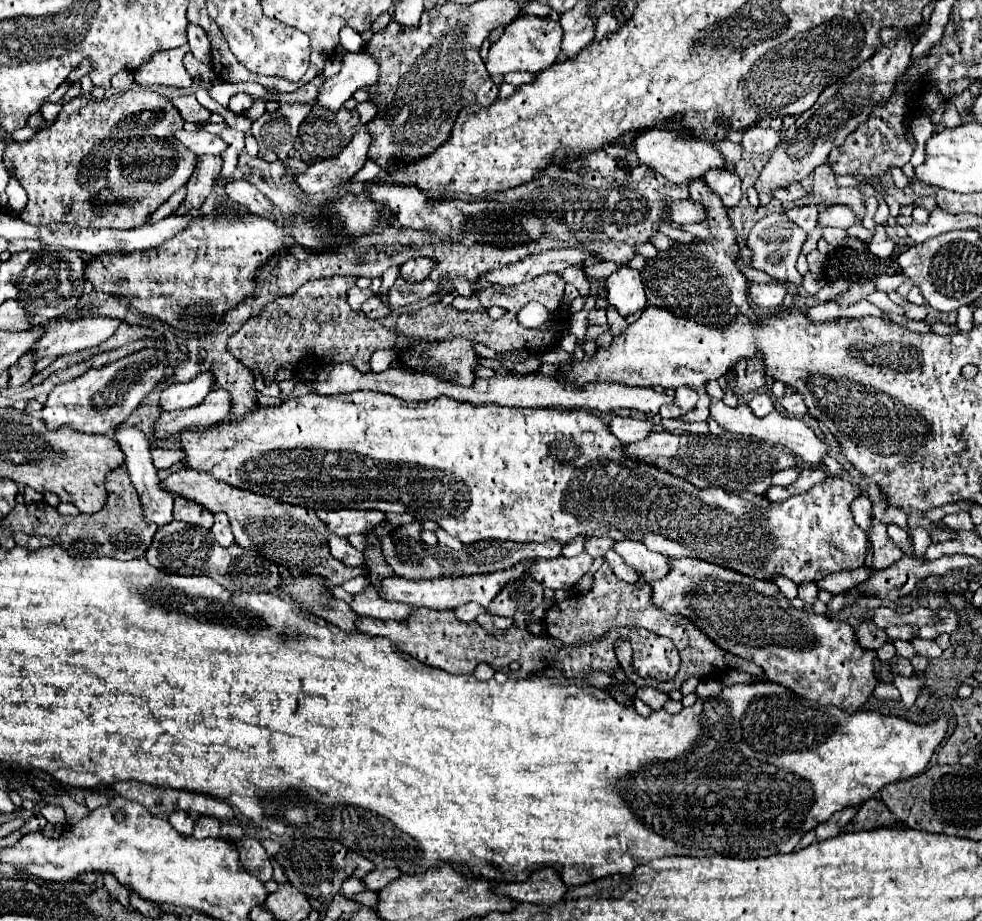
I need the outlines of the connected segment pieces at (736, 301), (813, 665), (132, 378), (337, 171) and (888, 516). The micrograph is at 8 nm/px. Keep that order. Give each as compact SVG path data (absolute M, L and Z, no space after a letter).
M703 178L689 182L691 198L703 202L709 214L709 228L713 232L713 240L705 244L703 252L699 252L699 242L695 244L679 244L669 252L659 252L655 258L649 258L645 268L641 270L641 278L645 284L647 300L653 306L665 308L675 316L689 318L693 322L701 322L705 326L715 326L719 330L727 328L739 314L745 314L755 322L755 312L747 302L747 280L735 268L737 260L737 232L727 218L727 208L719 202L717 194L707 190Z
M697 558L671 560L671 572L663 580L653 584L653 602L665 608L667 614L683 614L695 622L715 644L723 650L747 658L765 670L765 676L781 684L805 700L821 706L835 706L847 714L855 714L869 700L877 686L875 650L863 650L857 642L853 628L847 622L831 620L827 614L813 614L807 610L795 610L791 600L781 594L773 580L759 580L717 564L709 564Z
M143 348L117 362L109 362L101 368L91 368L83 376L57 386L41 412L47 428L59 428L67 424L69 428L85 434L109 434L119 424L123 424L141 402L157 388L167 370L167 352L155 348Z
M363 126L355 132L353 140L347 144L345 150L341 150L341 154L337 154L335 158L311 164L303 174L295 176L295 184L307 196L343 186L363 168L363 164L367 160L369 144L371 144L371 136L367 134L367 130Z
M889 506L887 512L883 514L881 522L883 522L883 524L893 522L893 524L899 524L901 528L907 528L907 514L905 514L903 508L893 508L893 506Z

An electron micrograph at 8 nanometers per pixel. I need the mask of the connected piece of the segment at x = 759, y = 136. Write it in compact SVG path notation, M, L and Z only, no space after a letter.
M751 126L749 130L743 132L743 148L751 154L767 154L773 152L773 148L779 144L781 132L773 128L763 128L763 126Z

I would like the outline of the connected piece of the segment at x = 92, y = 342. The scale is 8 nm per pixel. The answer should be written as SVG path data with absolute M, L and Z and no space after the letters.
M105 316L77 318L77 320L59 320L59 322L57 322L57 320L39 322L39 324L45 326L45 334L41 336L41 340L39 340L39 344L33 348L33 352L37 354L37 358L45 358L45 356L59 358L59 356L73 354L73 352L79 352L79 350L85 350L85 348L95 348L95 346L99 346L101 342L105 342L109 336L113 336L121 322L123 322L123 320L119 320L119 318L105 318Z

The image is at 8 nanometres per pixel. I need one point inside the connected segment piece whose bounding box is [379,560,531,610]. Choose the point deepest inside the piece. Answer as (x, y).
(440, 593)

